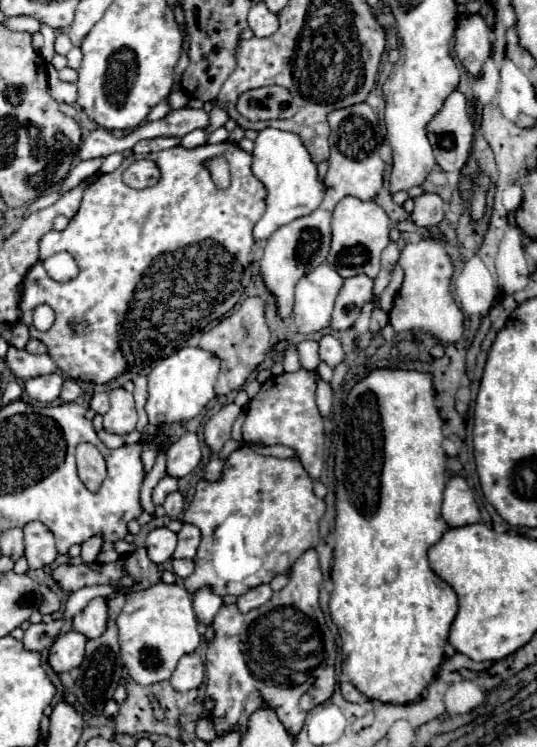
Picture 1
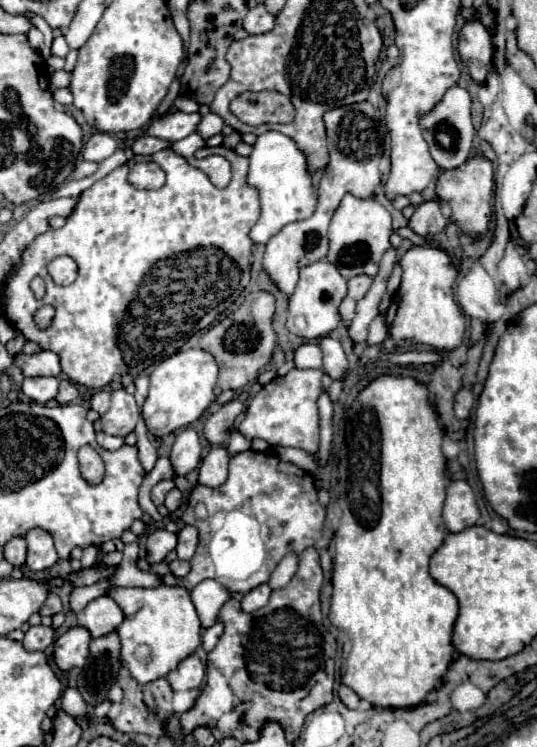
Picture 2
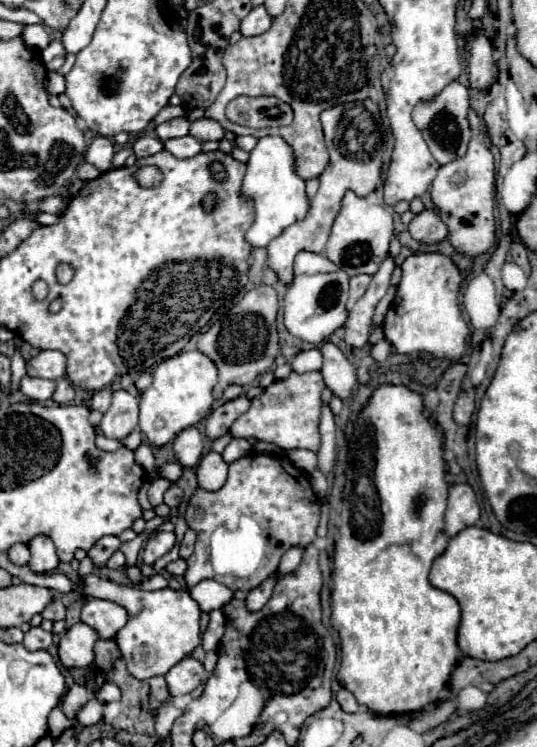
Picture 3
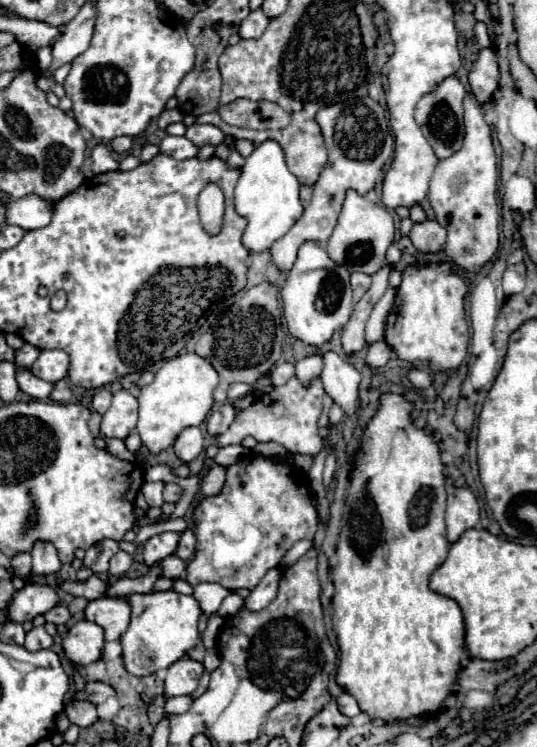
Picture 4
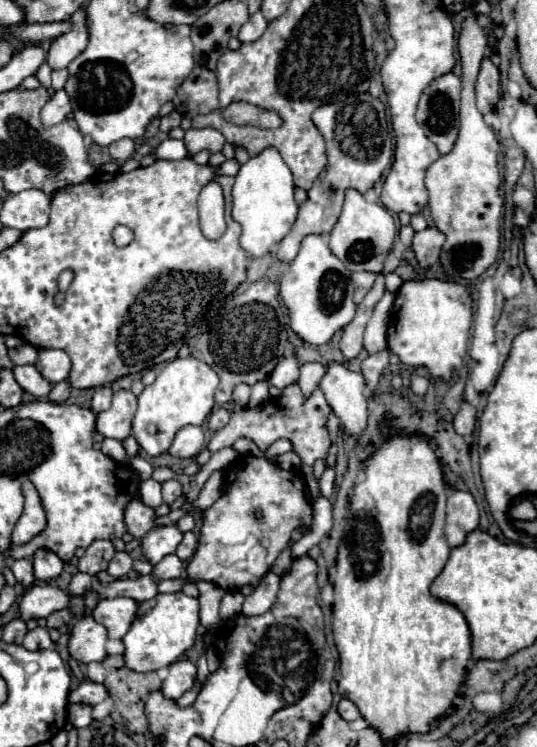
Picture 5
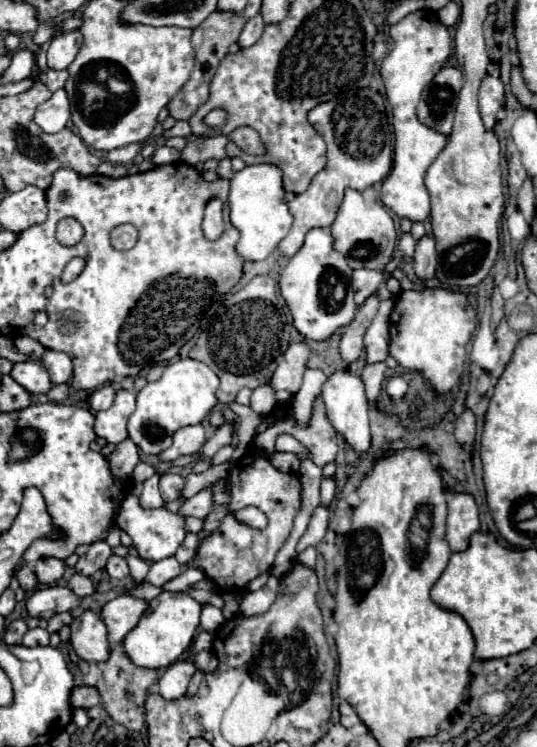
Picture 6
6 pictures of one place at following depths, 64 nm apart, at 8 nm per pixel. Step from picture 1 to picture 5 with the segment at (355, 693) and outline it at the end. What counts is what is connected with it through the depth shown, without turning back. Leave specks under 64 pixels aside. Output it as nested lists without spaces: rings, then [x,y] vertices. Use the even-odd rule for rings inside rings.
[[[342,698],[342,700],[340,700],[340,704],[338,704],[338,712],[340,712],[340,716],[342,716],[344,720],[348,720],[348,722],[360,718],[360,710],[358,710],[356,704],[354,704],[352,700],[348,700],[348,698]]]

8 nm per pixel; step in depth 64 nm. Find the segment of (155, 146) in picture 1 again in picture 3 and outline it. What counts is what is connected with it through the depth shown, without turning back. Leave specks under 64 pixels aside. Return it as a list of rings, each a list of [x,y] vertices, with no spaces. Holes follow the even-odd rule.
[[[142,136],[134,142],[134,154],[138,158],[142,156],[152,156],[156,152],[160,152],[164,148],[164,144],[158,140],[158,138],[150,138],[150,136]]]

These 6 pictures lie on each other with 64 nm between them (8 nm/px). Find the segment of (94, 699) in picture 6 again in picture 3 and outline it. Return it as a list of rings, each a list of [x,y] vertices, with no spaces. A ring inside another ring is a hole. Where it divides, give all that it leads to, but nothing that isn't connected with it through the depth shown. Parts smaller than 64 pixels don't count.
[[[106,682],[102,686],[102,690],[96,694],[98,700],[102,702],[114,702],[114,700],[120,700],[120,688],[114,684],[114,682]]]

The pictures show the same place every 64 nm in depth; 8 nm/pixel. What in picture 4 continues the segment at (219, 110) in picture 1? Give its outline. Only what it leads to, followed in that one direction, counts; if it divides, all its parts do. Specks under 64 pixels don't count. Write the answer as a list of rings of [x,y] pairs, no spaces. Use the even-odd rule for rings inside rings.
[[[192,124],[186,130],[186,138],[192,140],[196,146],[204,146],[204,144],[218,146],[220,142],[224,142],[224,132],[212,124]]]

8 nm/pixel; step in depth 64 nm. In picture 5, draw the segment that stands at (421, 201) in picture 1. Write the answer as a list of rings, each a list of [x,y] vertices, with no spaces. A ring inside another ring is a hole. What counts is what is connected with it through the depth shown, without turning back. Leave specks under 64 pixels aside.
[[[428,226],[428,228],[420,230],[420,232],[414,232],[412,248],[414,248],[414,254],[416,254],[418,262],[420,262],[420,266],[428,268],[434,262],[438,262],[444,240],[446,240],[444,234],[440,230],[436,230],[436,226]]]

